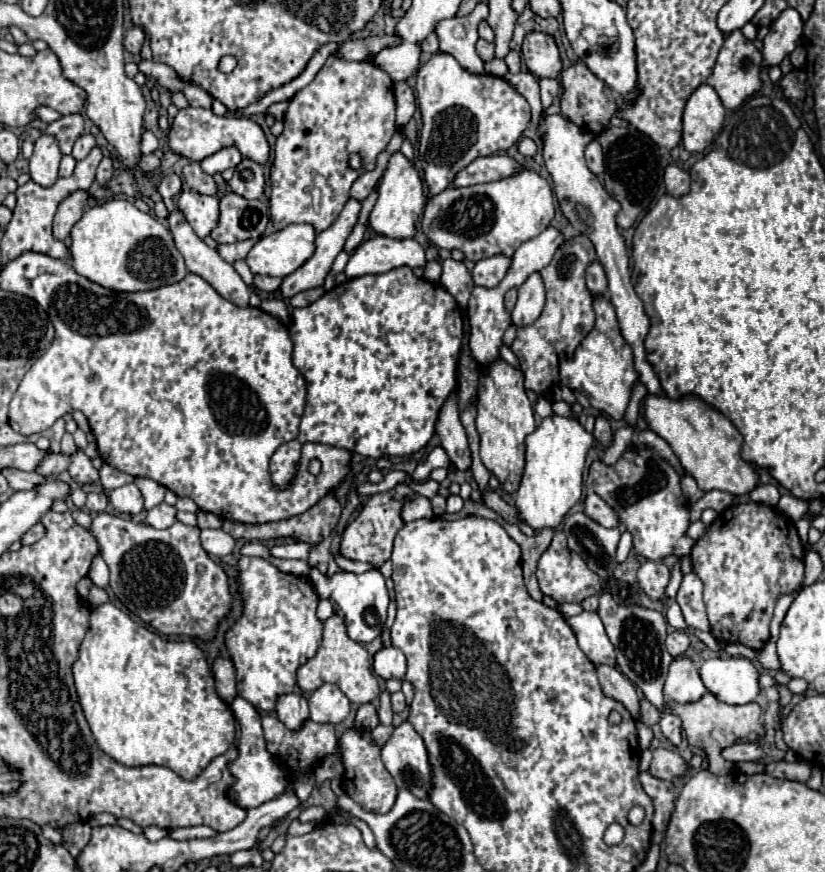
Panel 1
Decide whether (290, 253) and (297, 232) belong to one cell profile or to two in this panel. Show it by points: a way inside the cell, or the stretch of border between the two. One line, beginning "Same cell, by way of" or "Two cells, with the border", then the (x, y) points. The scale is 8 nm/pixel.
Same cell, by way of (288, 251)

